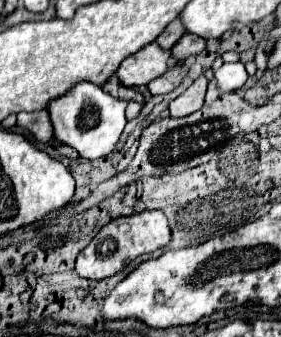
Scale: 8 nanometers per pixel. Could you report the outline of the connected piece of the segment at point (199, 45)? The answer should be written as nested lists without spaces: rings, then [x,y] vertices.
[[[184,34],[170,50],[170,56],[172,56],[172,60],[186,60],[190,56],[200,54],[204,48],[206,48],[206,40],[200,40],[194,34]]]

